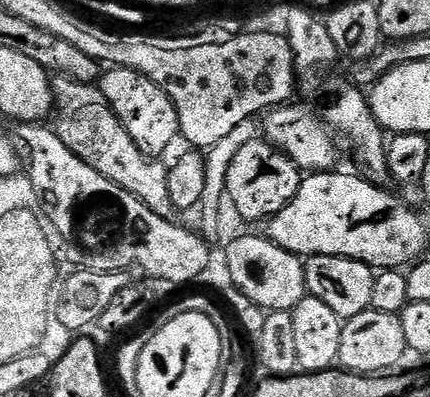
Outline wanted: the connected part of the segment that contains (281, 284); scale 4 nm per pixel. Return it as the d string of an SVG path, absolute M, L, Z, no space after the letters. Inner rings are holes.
M249 233L238 241L225 244L226 271L230 274L230 279L234 282L236 289L234 291L239 296L250 299L266 313L291 312L308 294L303 260L288 251L283 251L281 247L275 247L263 236L262 239L255 233Z

